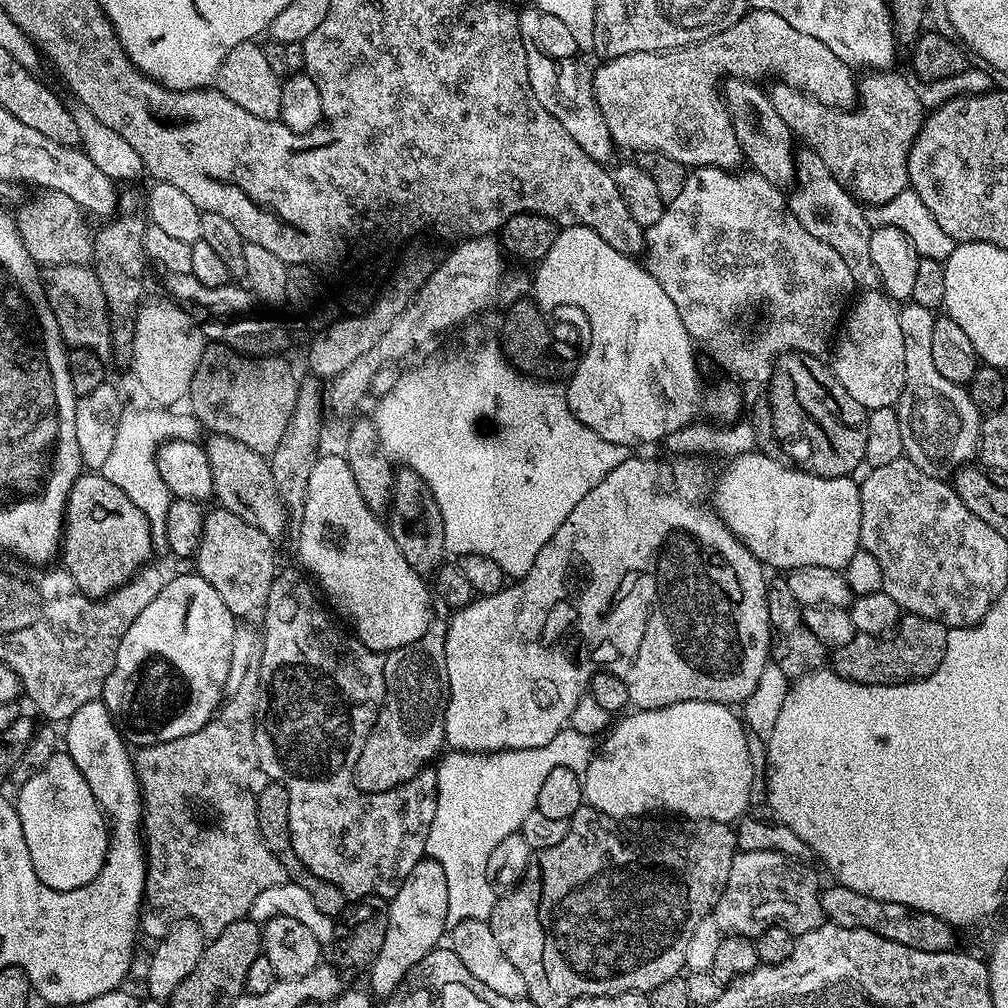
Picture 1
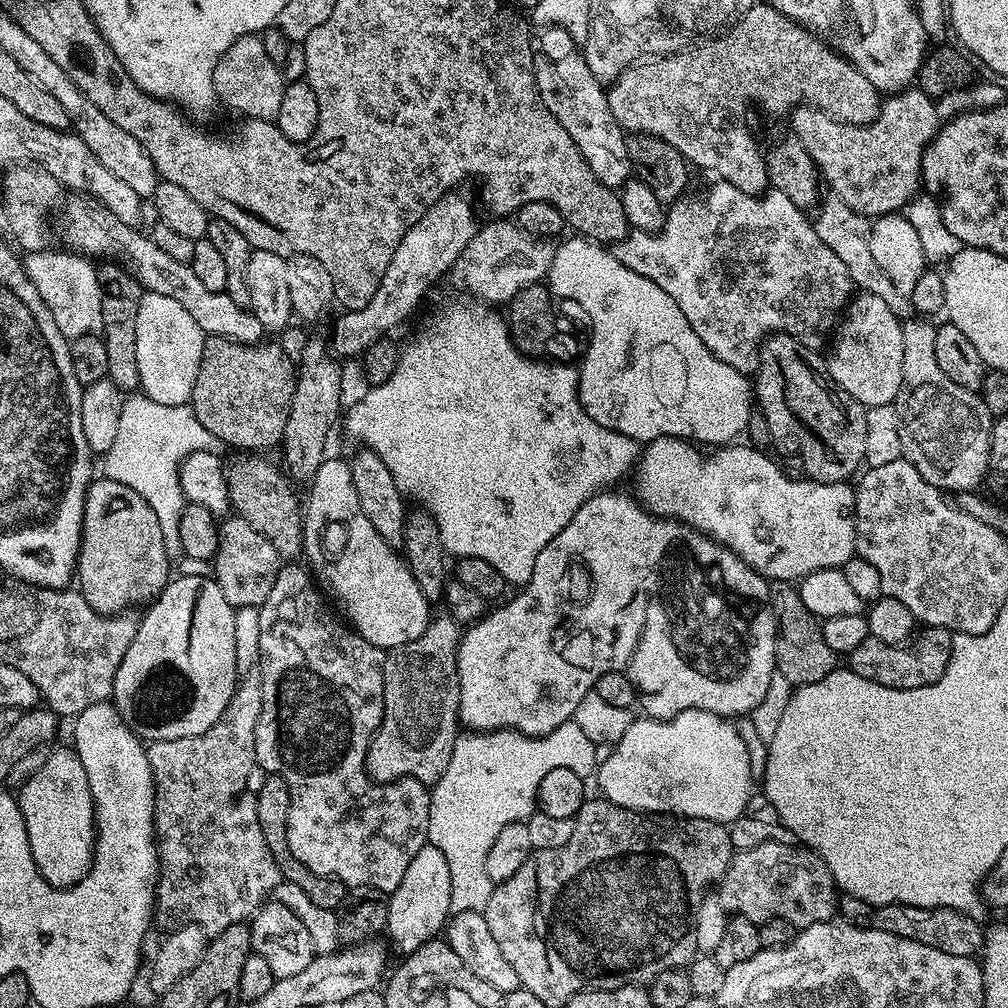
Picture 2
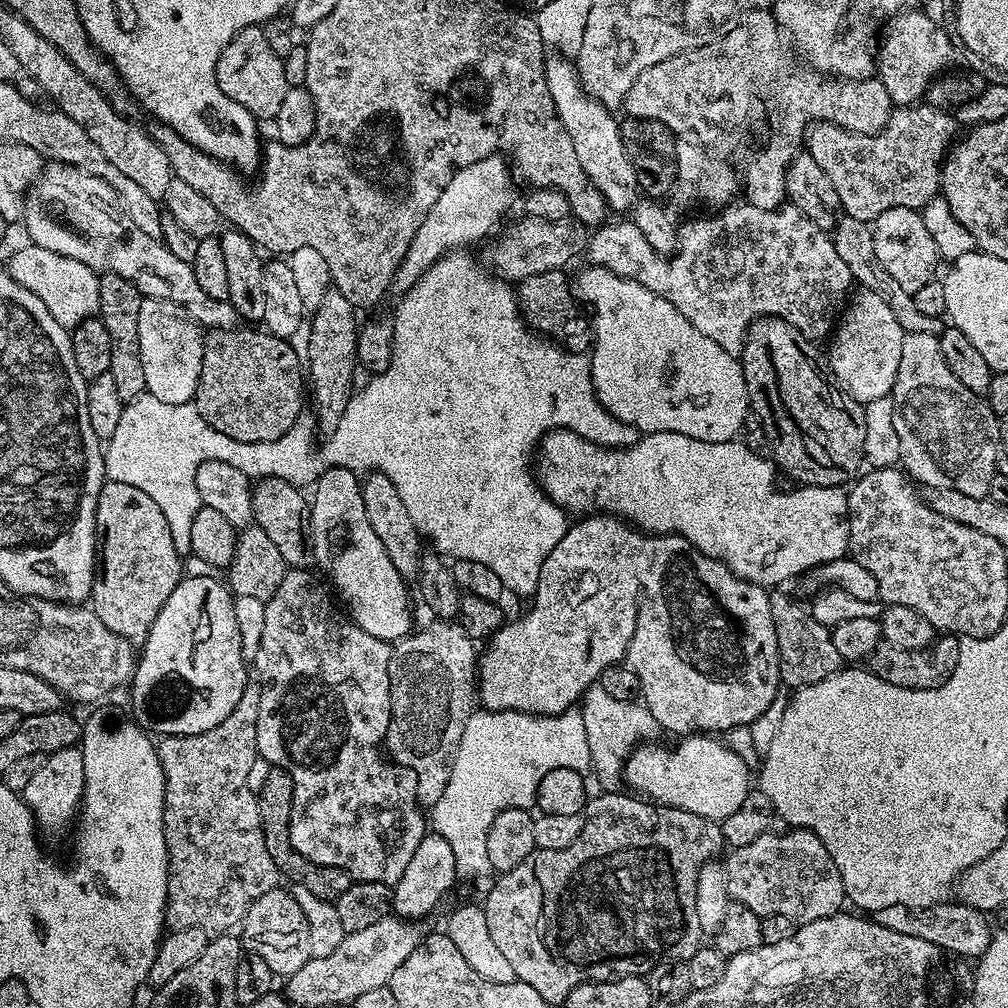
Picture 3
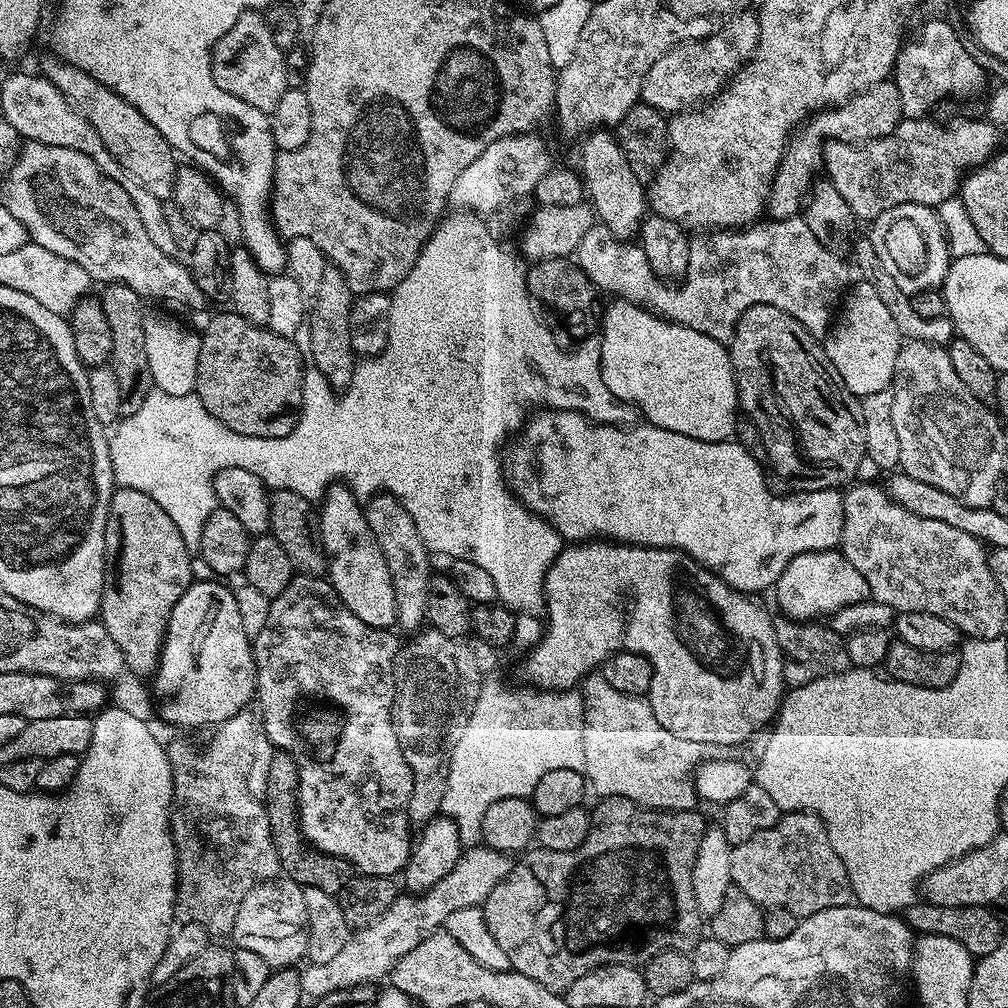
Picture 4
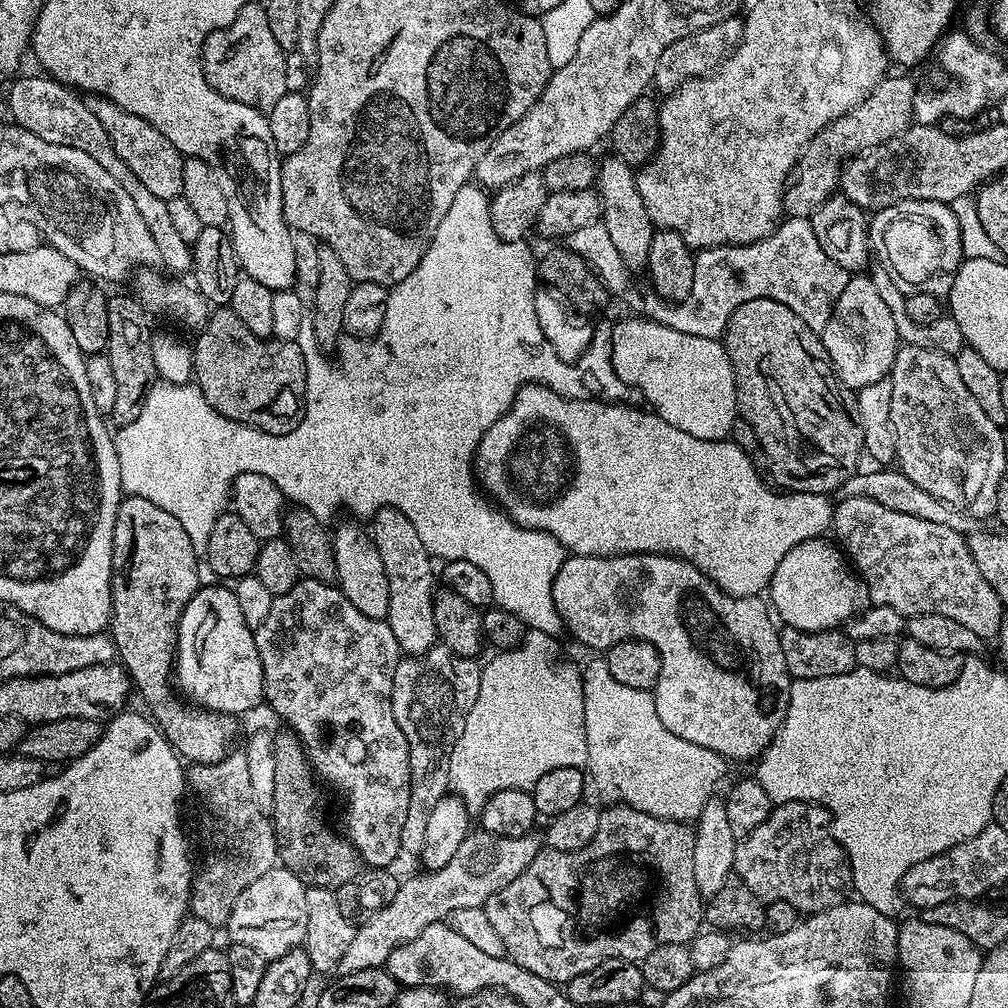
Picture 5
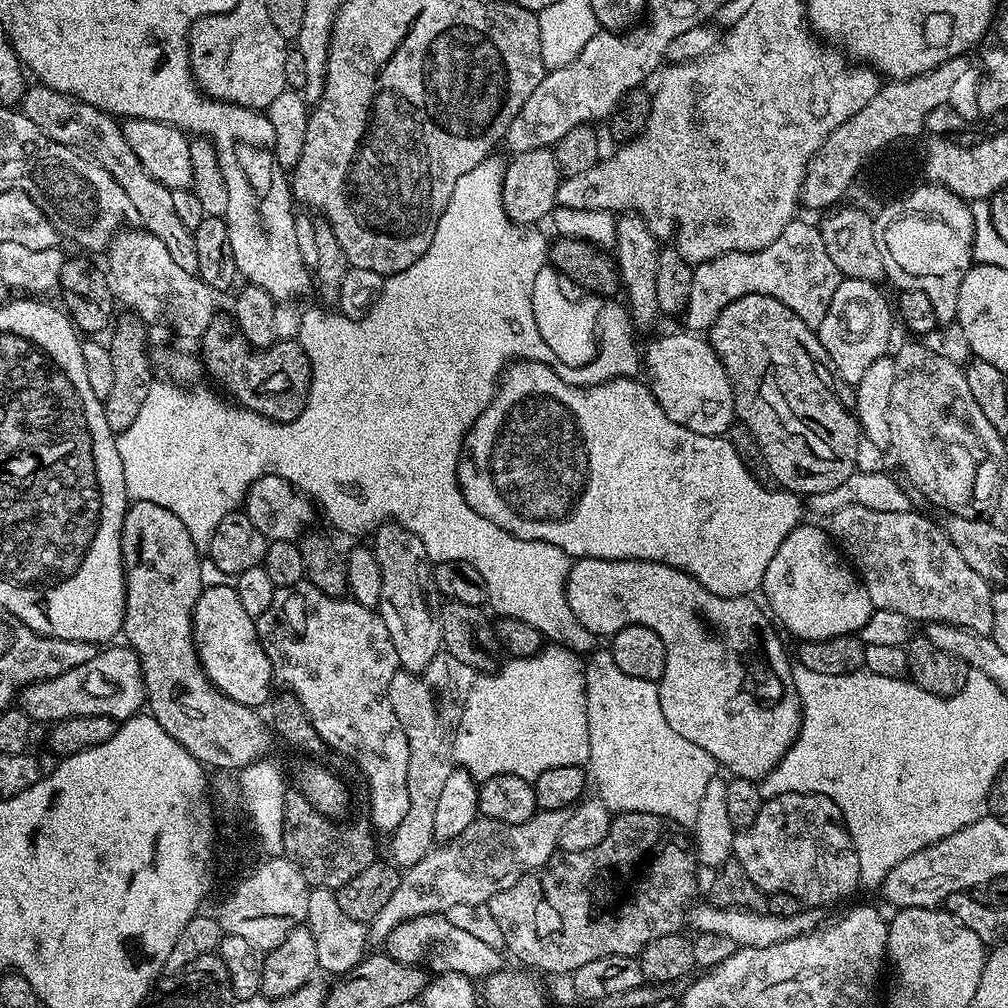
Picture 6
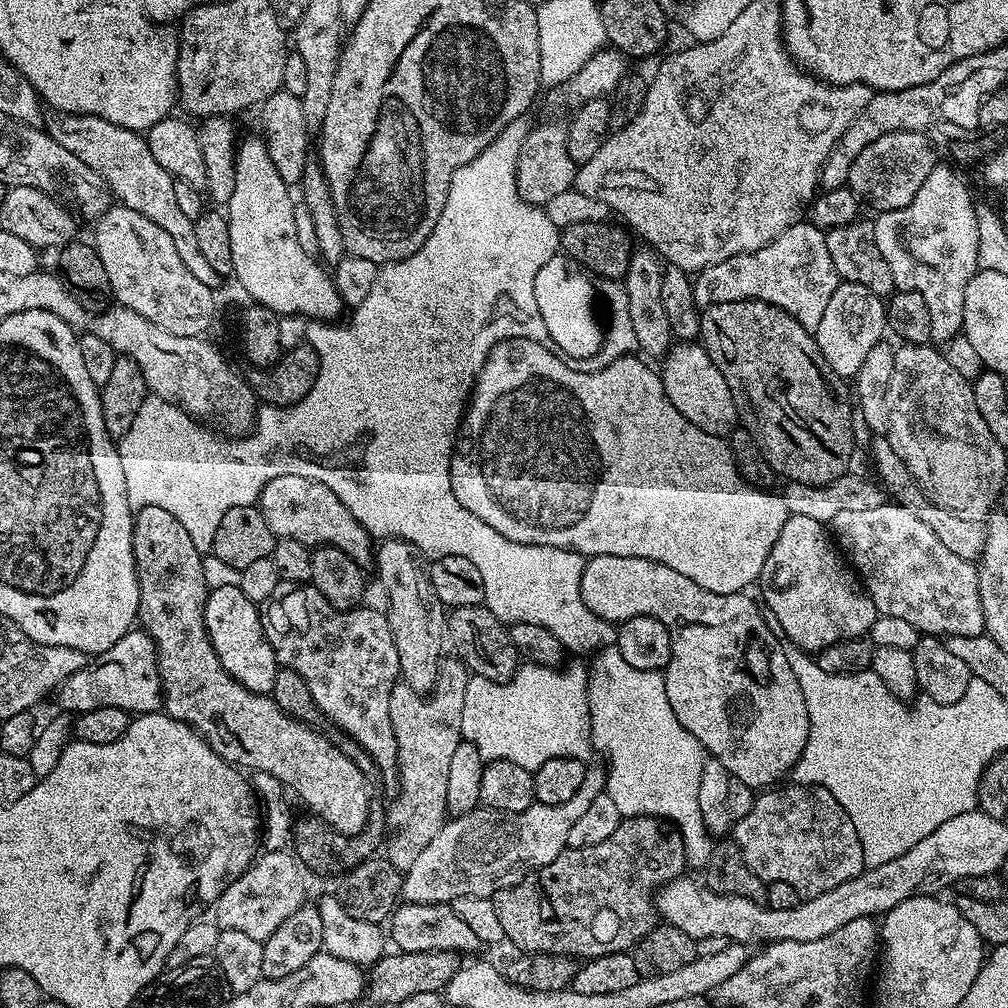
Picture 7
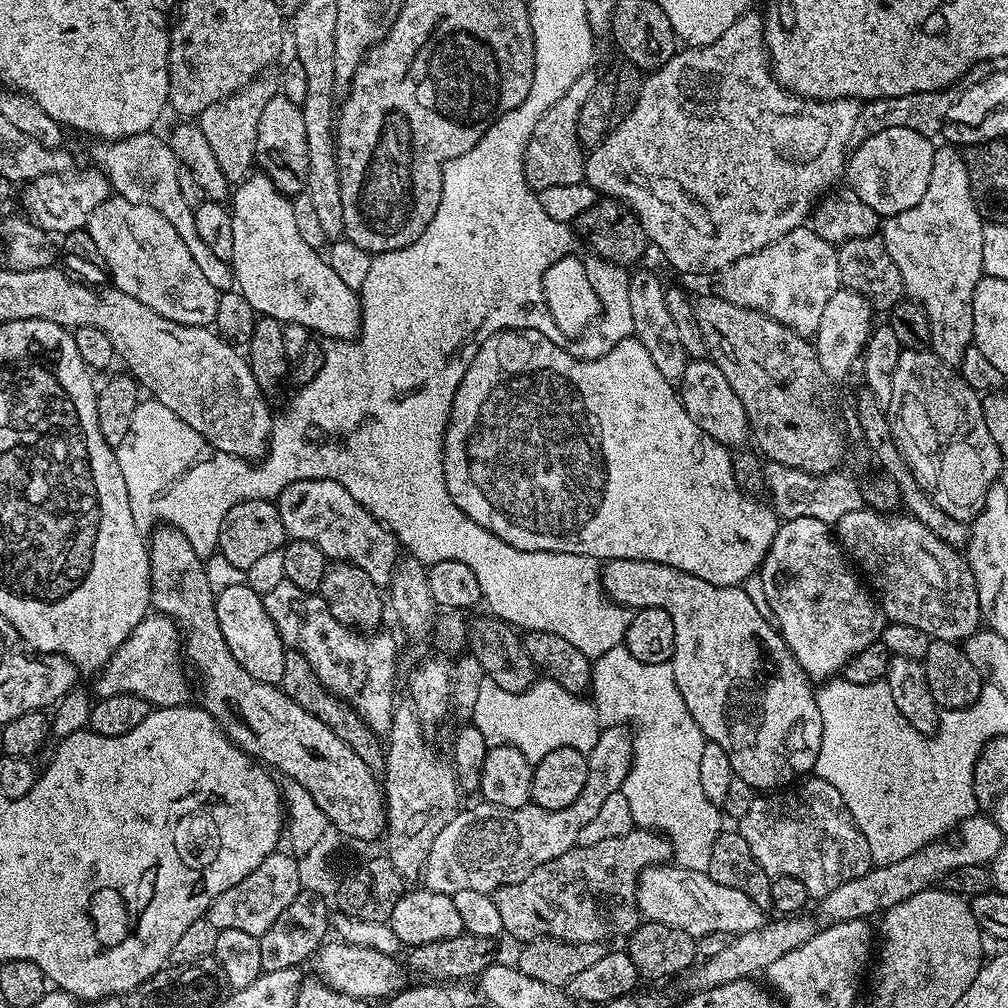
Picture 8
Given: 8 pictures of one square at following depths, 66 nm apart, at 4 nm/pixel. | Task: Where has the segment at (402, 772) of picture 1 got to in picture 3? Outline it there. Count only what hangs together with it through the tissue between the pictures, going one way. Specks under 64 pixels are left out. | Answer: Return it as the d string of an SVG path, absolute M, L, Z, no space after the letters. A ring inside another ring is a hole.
M431 622L424 629L413 631L404 637L403 640L395 641L388 673L390 674L390 726L387 734L384 735L384 744L392 751L391 759L395 763L401 764L403 768L410 770L411 775L418 782L416 799L420 801L425 809L430 810L442 798L443 791L446 790L446 782L450 782L450 770L452 769L452 758L459 746L463 731L466 730L467 720L473 714L478 704L478 644L472 637L466 634L466 630L459 622Z

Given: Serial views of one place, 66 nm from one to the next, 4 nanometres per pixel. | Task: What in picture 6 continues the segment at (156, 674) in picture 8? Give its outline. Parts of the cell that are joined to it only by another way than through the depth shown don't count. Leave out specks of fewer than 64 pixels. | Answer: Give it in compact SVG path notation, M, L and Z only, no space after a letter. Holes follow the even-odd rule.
M116 646L97 651L90 662L74 666L74 670L66 670L66 674L27 684L18 693L18 706L33 722L55 722L71 716L109 716L114 721L123 722L137 715L146 704L140 660L127 646L112 647Z

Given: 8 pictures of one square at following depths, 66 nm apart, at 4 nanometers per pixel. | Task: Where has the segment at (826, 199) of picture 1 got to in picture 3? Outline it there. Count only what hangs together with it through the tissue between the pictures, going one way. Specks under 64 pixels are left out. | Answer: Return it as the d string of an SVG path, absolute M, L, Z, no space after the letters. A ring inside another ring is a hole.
M841 215L836 221L831 238L834 242L834 250L838 250L842 262L846 262L847 268L850 269L853 281L861 289L878 294L878 298L882 298L882 302L886 302L886 306L890 306L890 310L894 310L894 318L898 318L905 333L930 334L934 332L939 334L944 331L946 324L941 317L920 313L914 306L912 293L902 290L902 286L898 286L898 282L894 282L894 278L890 278L890 274L886 274L882 262L878 262L878 254L874 254L872 224L869 221Z

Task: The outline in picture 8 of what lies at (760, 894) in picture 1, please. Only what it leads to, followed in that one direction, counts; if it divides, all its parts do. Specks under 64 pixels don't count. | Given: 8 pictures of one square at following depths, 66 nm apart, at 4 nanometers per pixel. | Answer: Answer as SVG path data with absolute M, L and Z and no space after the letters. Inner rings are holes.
M804 778L779 790L758 794L738 822L754 862L770 877L798 878L809 897L822 898L842 882L862 878L871 868L872 855L866 834L858 830L842 794L819 778Z

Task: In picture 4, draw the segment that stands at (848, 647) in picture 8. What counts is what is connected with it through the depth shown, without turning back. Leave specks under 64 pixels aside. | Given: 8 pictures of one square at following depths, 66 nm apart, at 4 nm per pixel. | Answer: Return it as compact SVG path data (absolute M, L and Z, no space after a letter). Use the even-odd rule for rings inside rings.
M839 550L826 552L804 552L786 566L774 585L776 600L780 603L779 611L790 620L816 622L821 618L833 616L842 606L850 606L854 602L862 602L870 597L870 586L866 586L866 578L858 574L854 567Z

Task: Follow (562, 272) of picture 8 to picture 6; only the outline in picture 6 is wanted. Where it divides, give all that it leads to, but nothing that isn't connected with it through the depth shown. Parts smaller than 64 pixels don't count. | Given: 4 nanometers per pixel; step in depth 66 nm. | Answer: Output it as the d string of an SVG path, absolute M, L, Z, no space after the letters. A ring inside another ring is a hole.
M546 264L534 278L531 305L535 307L539 333L550 350L554 351L555 358L570 368L578 369L595 359L601 326L616 328L616 316L612 316L612 308L619 308L622 302L587 293L575 286L568 276Z

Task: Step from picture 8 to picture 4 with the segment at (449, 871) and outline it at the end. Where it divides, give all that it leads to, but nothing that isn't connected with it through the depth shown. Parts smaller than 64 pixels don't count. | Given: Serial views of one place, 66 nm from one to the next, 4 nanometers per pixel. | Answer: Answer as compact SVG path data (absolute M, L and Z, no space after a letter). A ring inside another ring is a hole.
M487 846L469 847L461 855L454 870L450 870L450 874L442 878L442 882L438 882L423 894L397 895L396 901L373 924L355 929L342 950L330 962L322 965L309 963L307 969L300 972L305 997L318 1001L326 994L334 994L338 990L346 990L359 984L375 985L376 980L382 979L383 976L385 979L398 962L398 958L402 958L402 954L410 954L410 950L414 950L418 942L437 931L444 920L454 914L454 910L483 905L490 890L494 890L497 882L506 878L512 865L509 853Z

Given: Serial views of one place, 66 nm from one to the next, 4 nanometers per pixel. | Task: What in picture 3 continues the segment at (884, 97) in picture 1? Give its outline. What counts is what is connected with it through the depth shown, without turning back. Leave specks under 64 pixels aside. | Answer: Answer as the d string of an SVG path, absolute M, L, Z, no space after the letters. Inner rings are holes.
M921 102L900 106L893 111L881 132L858 134L839 128L837 124L816 122L806 132L806 155L814 158L818 166L830 178L834 190L838 193L843 215L859 220L875 222L886 210L895 208L923 209L925 204L941 191L940 169L946 159L946 153L957 139L958 123L955 115Z

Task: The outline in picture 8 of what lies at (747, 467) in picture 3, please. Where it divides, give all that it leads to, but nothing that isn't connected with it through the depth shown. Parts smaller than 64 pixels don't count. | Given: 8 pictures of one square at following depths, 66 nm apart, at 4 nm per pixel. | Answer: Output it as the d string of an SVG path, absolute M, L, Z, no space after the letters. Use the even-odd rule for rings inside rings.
M508 332L508 336L495 336L494 339L488 340L488 344L484 344L484 352L474 354L472 364L466 370L466 374L454 394L452 413L448 419L448 429L444 435L444 485L447 486L452 501L470 519L478 522L478 526L490 530L495 536L502 538L502 542L506 542L518 550L526 550L527 552L565 552L566 554L589 556L598 562L610 560L649 560L650 562L658 562L671 568L677 568L686 574L694 574L694 578L702 578L714 586L722 586L723 588L735 588L743 585L751 576L757 575L760 565L764 562L764 556L770 550L770 542L774 542L774 534L780 528L781 521L767 503L761 502L756 498L749 498L741 492L738 482L734 478L733 453L725 445L719 444L714 438L710 438L710 434L706 434L706 430L702 430L702 426L698 426L698 422L694 422L694 418L690 418L690 414L686 414L684 403L680 400L679 391L669 380L662 378L662 373L658 371L658 366L654 366L654 361L650 359L650 350L646 350L646 346L642 346L642 342L638 342L635 338L618 342L607 354L593 360L582 360L579 356L569 351L568 348L567 350L559 343L545 339L544 335L536 335L536 332Z

